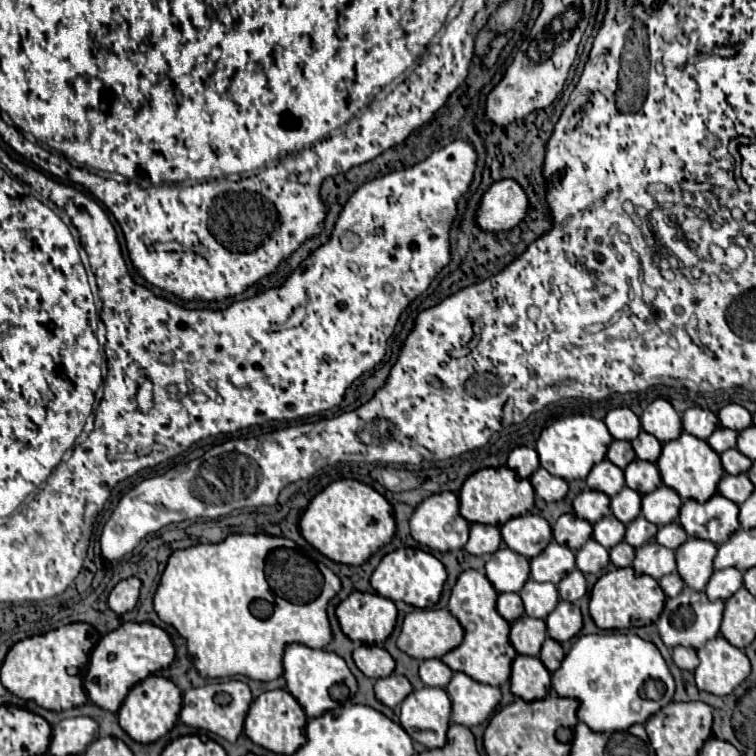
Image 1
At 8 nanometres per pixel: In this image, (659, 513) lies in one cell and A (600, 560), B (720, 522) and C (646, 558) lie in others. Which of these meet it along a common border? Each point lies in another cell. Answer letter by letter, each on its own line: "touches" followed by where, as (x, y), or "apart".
A: apart
B: touches (679, 510)
C: apart

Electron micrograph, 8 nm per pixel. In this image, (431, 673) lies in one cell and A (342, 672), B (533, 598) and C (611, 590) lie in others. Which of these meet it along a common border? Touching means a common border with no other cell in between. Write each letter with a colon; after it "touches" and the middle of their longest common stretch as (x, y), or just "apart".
A: apart
B: apart
C: apart

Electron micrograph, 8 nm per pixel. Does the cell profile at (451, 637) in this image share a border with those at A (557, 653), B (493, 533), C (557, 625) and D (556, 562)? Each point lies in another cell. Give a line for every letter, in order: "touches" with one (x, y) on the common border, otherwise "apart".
A: apart
B: apart
C: apart
D: apart

